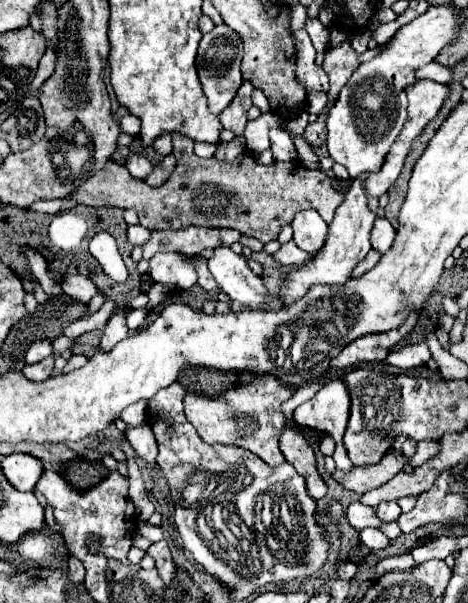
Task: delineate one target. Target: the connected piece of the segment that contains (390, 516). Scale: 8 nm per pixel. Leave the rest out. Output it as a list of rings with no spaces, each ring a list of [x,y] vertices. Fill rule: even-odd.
[[[381,502],[377,506],[377,516],[381,520],[397,520],[401,514],[401,508],[397,506],[397,502]]]

